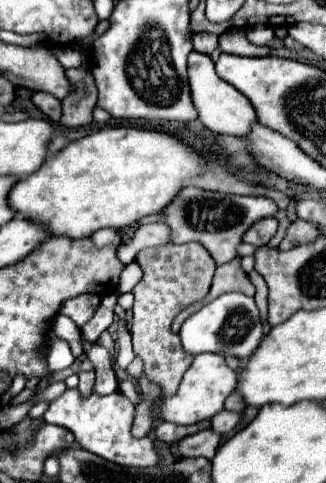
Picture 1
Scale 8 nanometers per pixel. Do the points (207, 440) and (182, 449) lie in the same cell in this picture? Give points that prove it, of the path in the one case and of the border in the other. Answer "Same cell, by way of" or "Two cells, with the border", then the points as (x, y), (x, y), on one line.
Same cell, by way of (196, 452)

